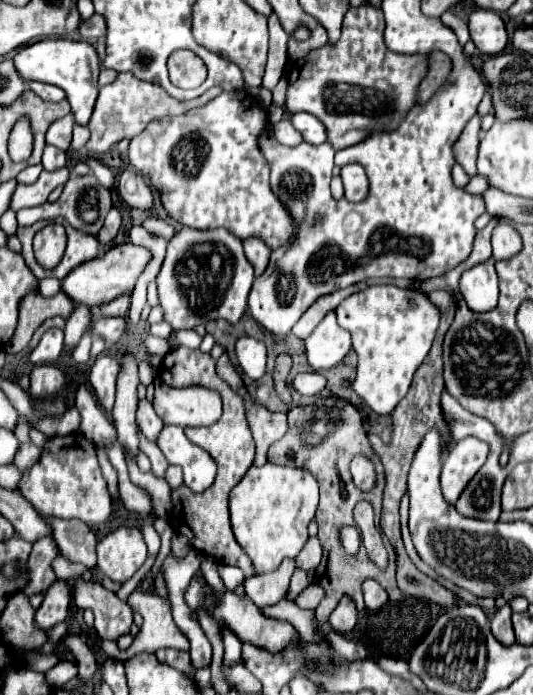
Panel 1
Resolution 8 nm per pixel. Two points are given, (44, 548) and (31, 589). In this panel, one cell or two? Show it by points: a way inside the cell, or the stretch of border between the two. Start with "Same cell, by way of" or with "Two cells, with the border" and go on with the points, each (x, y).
Same cell, by way of (40, 569)

